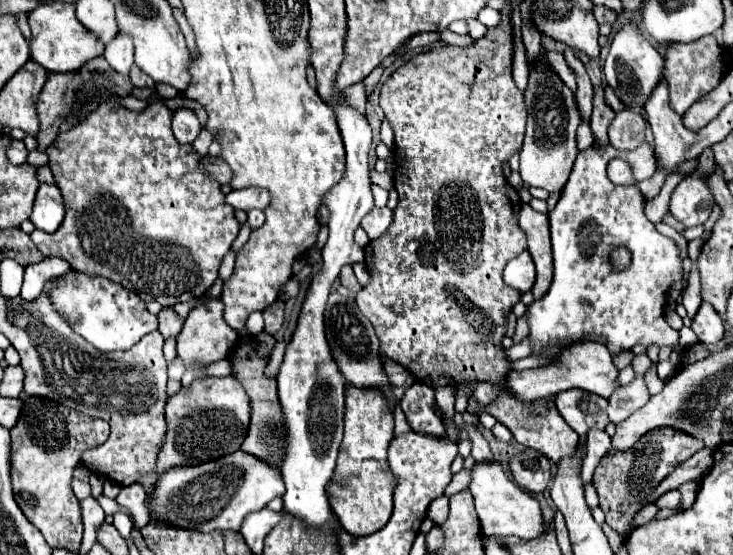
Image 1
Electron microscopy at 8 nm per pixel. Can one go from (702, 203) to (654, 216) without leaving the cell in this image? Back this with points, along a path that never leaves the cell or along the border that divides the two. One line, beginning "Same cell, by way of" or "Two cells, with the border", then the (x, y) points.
Two cells, with the border (670, 215), (672, 192), (674, 192), (676, 186), (686, 176)

